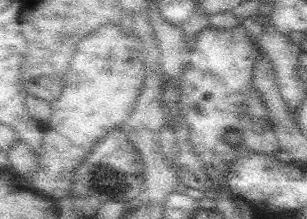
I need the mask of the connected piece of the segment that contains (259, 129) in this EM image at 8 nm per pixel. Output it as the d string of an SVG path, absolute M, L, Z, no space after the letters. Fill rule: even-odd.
M243 24L231 28L231 30L219 30L219 28L205 28L198 34L197 40L190 51L188 66L181 82L180 110L183 111L187 123L189 123L190 139L195 153L205 164L205 172L209 174L211 182L217 185L228 184L225 175L229 171L229 165L235 160L249 155L275 155L280 148L279 140L271 116L267 112L267 106L263 102L261 92L253 84L253 70L255 59L259 55L259 44L251 38L251 34L245 30ZM229 130L237 130L241 133L241 143L230 145L224 138Z

